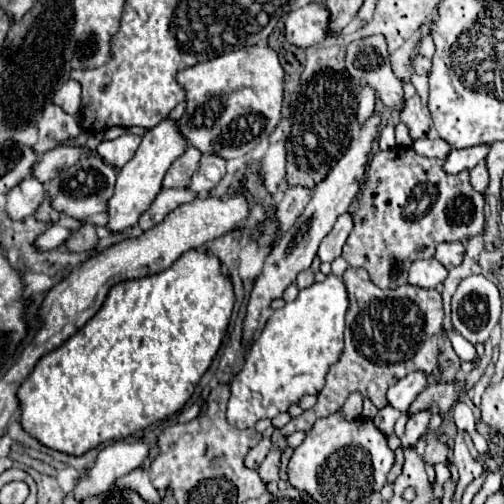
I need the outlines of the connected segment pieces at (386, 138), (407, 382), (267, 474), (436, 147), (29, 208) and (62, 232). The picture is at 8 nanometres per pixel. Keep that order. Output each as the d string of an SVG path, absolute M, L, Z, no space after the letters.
M388 123L388 125L380 131L378 145L380 145L382 151L388 151L388 149L394 149L394 147L396 147L396 141L394 141L394 125L392 125L392 123Z
M414 371L410 375L406 375L404 379L400 379L396 385L392 385L386 393L388 405L392 405L394 409L400 411L401 416L394 427L394 433L398 437L402 437L405 431L405 425L408 421L408 407L410 403L416 399L416 395L426 387L424 381L424 373L422 371Z
M272 449L272 451L268 453L268 457L262 461L262 465L258 467L258 473L260 473L260 477L262 477L264 483L268 483L268 481L278 481L280 457L282 457L282 451L280 451L280 449Z
M424 137L424 139L416 139L414 141L414 151L424 155L424 157L440 157L440 159L446 159L448 153L452 151L452 147L440 139L440 137Z
M26 177L22 183L8 191L6 213L10 215L10 219L26 219L36 213L44 195L46 191L42 183L36 177Z
M56 223L54 227L50 227L46 233L42 233L42 235L36 239L36 245L38 245L42 251L56 249L56 247L60 247L62 243L66 243L66 241L70 239L70 235L72 235L70 229L66 229L66 227L62 227L62 225Z

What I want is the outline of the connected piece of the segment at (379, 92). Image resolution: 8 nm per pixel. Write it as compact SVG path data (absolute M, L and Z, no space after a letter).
M382 35L352 41L346 53L346 71L356 81L364 79L372 85L376 89L376 97L380 97L386 107L398 113L404 109L402 81L390 69L386 41Z

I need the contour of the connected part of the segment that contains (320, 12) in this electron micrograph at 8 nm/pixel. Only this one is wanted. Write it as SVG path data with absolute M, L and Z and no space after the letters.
M310 3L302 9L288 13L286 17L286 39L288 43L308 49L316 43L330 39L330 13L324 5Z

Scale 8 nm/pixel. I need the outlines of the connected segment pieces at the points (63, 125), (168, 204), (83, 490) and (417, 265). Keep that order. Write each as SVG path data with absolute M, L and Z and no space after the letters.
M48 103L38 121L38 143L34 145L34 149L38 155L42 155L42 153L58 147L60 141L78 137L80 131L82 129L78 127L76 117L68 115L60 105Z
M182 187L182 189L162 189L156 197L156 201L150 205L150 209L140 217L138 225L146 231L152 229L154 225L162 223L164 217L174 211L176 207L194 201L198 195L190 189L190 187Z
M116 441L114 445L102 449L98 453L96 463L78 481L78 487L74 491L76 499L84 501L88 497L108 491L116 479L124 477L136 467L142 467L144 459L150 455L150 449L152 449L150 443L122 443L122 441Z
M432 257L432 259L420 259L412 263L408 283L420 287L438 287L444 283L446 277L448 277L446 267Z

